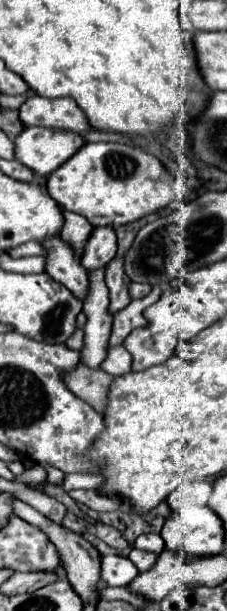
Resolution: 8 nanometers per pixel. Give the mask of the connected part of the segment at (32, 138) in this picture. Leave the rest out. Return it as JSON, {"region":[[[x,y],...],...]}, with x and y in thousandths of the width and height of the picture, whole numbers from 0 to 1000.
{"region":[[[115,208],[70,227],[70,260],[159,280],[167,286],[220,286],[256,277],[264,267],[291,267],[361,237],[379,227],[335,214],[273,214],[273,211],[203,211],[203,208]]]}

